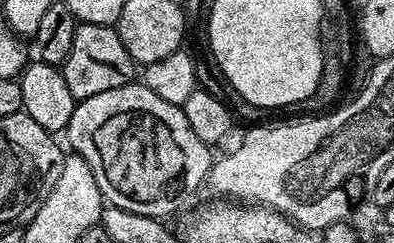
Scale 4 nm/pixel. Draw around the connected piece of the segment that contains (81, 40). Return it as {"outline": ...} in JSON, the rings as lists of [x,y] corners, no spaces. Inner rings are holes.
{"outline":[[[80,23],[74,32],[71,50],[60,67],[61,75],[67,80],[67,88],[71,88],[71,96],[75,99],[99,96],[99,92],[107,92],[111,88],[126,86],[134,81],[135,63],[133,57],[123,48],[123,40],[116,29],[103,24]]]}

